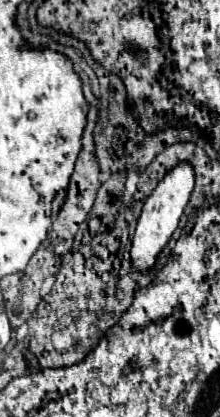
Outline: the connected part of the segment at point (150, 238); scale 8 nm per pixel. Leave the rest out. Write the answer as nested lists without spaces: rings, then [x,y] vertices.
[[[178,164],[174,166],[174,170],[170,170],[166,174],[166,178],[154,188],[154,192],[148,196],[148,200],[144,202],[142,214],[138,218],[138,226],[136,226],[136,234],[132,238],[132,248],[130,248],[130,258],[132,258],[132,266],[134,270],[138,270],[140,274],[146,274],[154,268],[160,252],[166,248],[166,244],[170,242],[174,230],[178,228],[180,216],[190,200],[194,188],[194,168],[190,164]]]

